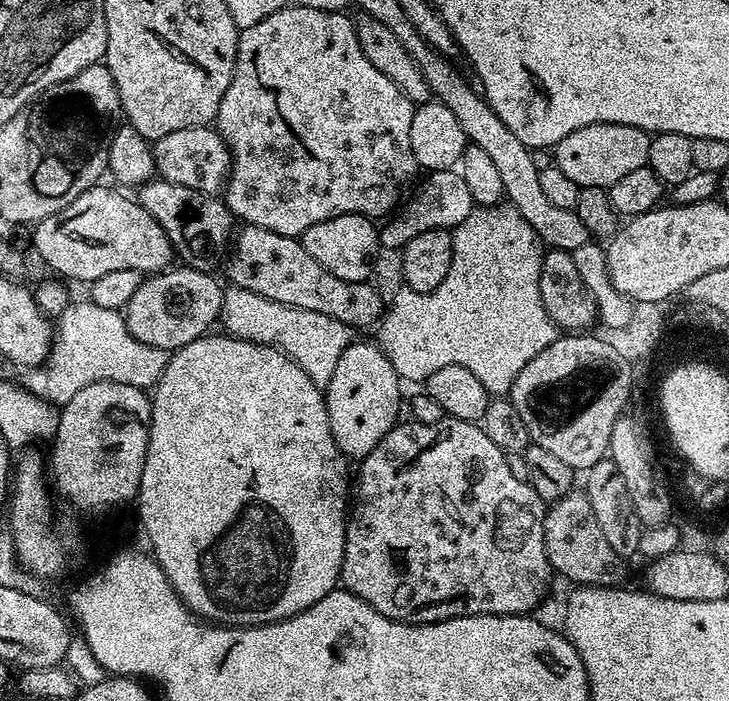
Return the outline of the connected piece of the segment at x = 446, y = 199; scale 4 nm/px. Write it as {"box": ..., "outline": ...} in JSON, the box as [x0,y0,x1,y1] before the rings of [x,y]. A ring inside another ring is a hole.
{"box":[379,171,474,250],"outline":[[[459,171],[428,172],[425,177],[424,181],[422,181],[423,179],[419,181],[419,184],[421,183],[420,189],[412,197],[410,197],[411,195],[407,197],[407,200],[409,199],[408,205],[406,205],[406,200],[403,207],[391,217],[393,220],[385,228],[379,229],[380,243],[385,249],[400,250],[403,249],[406,242],[410,242],[410,238],[418,238],[418,234],[426,234],[430,230],[438,230],[439,228],[451,230],[460,224],[469,223],[474,205],[470,186],[466,186]]]}

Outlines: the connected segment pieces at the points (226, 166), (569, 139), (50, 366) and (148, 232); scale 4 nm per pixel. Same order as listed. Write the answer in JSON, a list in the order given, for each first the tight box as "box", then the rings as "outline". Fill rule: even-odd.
[{"box":[152,126,234,194],"outline":[[[212,126],[174,130],[174,134],[166,134],[166,138],[152,144],[152,157],[159,179],[205,194],[219,193],[225,187],[234,163],[228,143]]]},{"box":[554,124,652,188],"outline":[[[591,124],[582,126],[582,130],[574,130],[562,138],[554,146],[556,152],[555,167],[570,178],[570,182],[579,184],[581,188],[611,188],[618,178],[631,174],[634,170],[645,167],[650,154],[652,136],[634,126],[621,124]]]},{"box":[22,298,163,406],"outline":[[[81,298],[77,304],[76,301],[69,303],[68,309],[59,316],[51,354],[45,363],[25,375],[28,377],[22,384],[38,398],[63,406],[82,390],[82,386],[109,380],[148,390],[160,381],[163,372],[160,356],[152,356],[152,346],[138,342],[134,334],[130,334],[120,312],[105,310],[102,306],[94,306],[91,300]]]},{"box":[32,186,173,282],"outline":[[[97,186],[86,190],[74,202],[70,202],[58,214],[50,214],[35,225],[32,240],[36,243],[36,252],[53,268],[57,277],[68,280],[91,282],[110,274],[114,270],[138,270],[141,274],[163,272],[173,263],[172,243],[166,238],[159,222],[140,205],[139,199],[132,200],[123,191],[115,187]]]}]

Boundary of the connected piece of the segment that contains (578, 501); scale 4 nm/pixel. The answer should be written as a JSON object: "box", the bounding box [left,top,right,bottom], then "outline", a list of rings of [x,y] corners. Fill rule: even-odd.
{"box":[544,490,625,588],"outline":[[[573,490],[555,501],[544,514],[544,545],[553,573],[565,576],[576,586],[614,588],[625,583],[625,557],[614,554],[610,542],[602,535],[585,493]]]}

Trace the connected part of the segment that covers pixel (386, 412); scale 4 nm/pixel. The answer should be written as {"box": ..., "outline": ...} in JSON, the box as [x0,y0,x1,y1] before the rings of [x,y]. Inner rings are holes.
{"box":[326,342,400,461],"outline":[[[354,342],[338,358],[326,389],[328,417],[334,442],[349,461],[363,460],[391,428],[396,427],[400,412],[400,375],[390,366],[379,343]]]}

